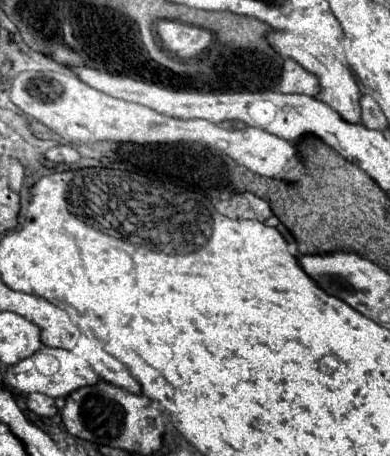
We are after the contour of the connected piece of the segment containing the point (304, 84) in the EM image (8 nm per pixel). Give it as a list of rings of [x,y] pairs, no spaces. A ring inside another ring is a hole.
[[[285,59],[281,81],[279,81],[279,91],[315,95],[319,91],[319,83],[317,83],[317,77],[305,71],[299,63],[295,63],[293,59]]]

